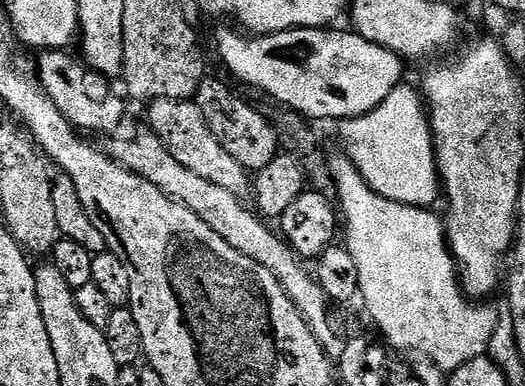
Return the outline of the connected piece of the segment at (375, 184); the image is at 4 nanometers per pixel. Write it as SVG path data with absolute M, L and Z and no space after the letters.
M407 87L390 95L370 114L371 119L356 119L345 124L343 152L358 167L362 179L378 195L403 205L435 206L442 193L426 105L421 94Z

